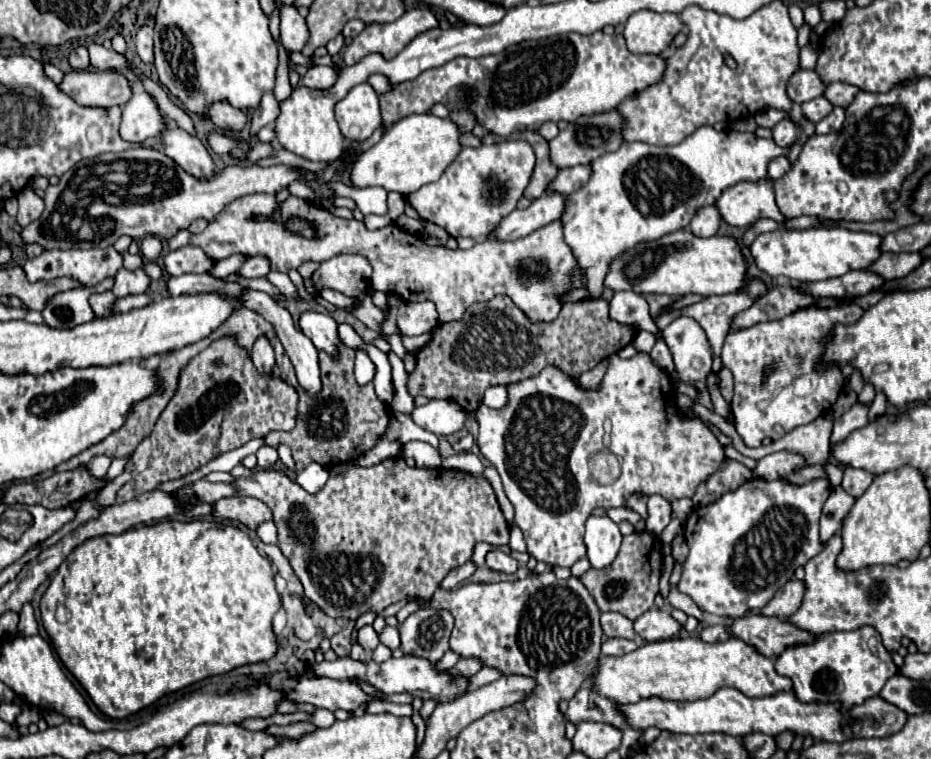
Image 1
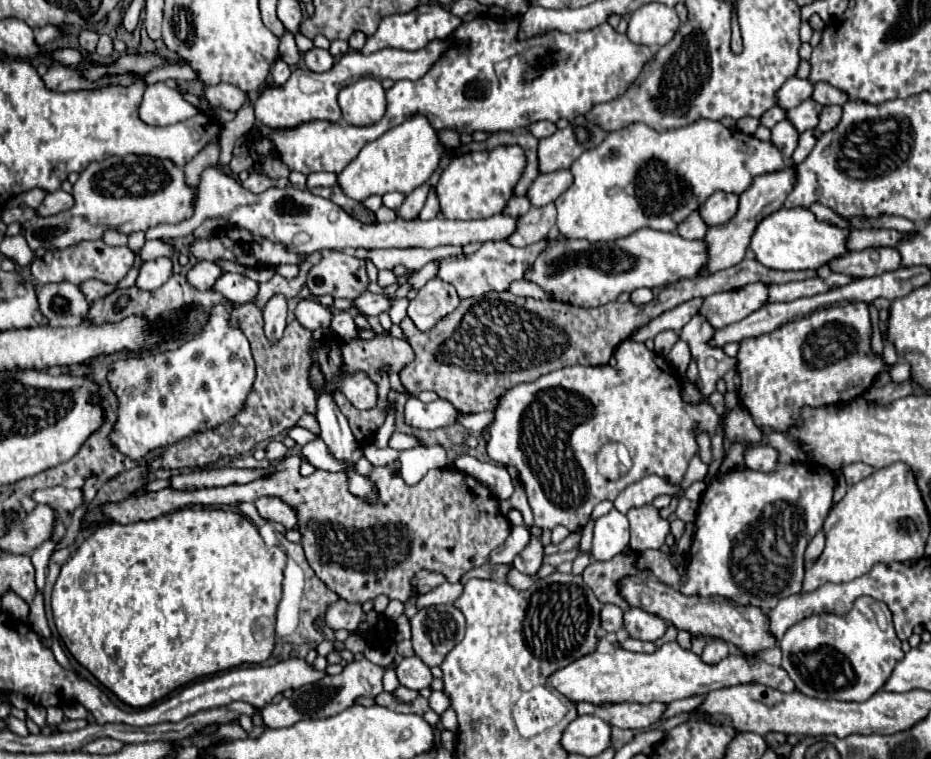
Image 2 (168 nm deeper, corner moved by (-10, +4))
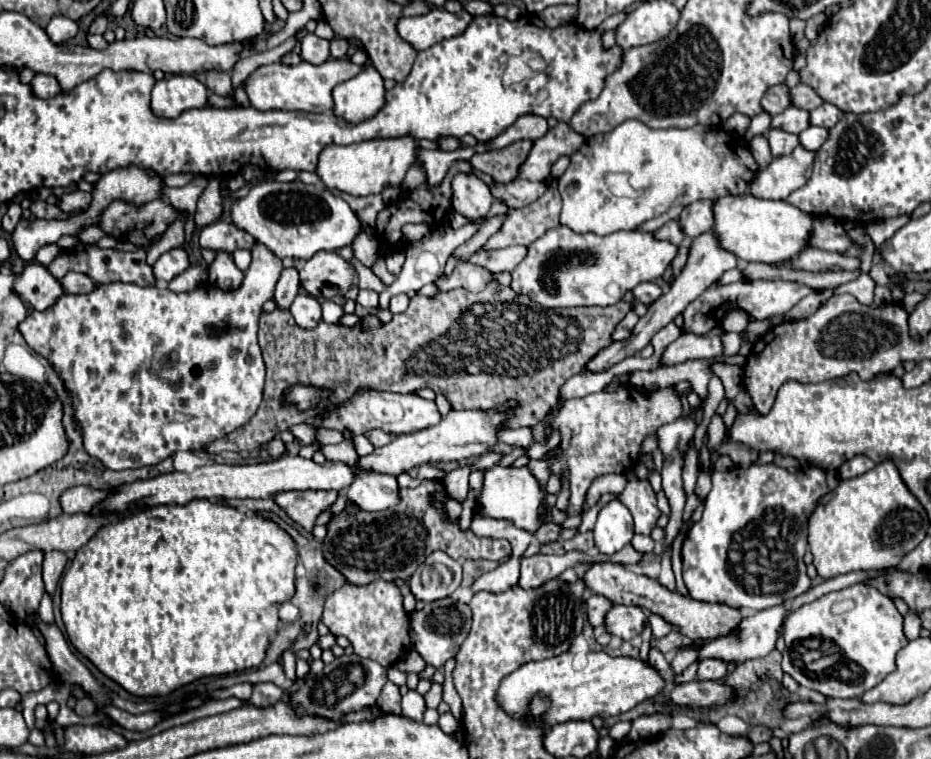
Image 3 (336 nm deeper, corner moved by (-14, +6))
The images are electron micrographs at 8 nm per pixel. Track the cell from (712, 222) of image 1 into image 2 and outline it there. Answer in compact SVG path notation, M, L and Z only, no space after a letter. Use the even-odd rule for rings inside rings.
M698 213L688 215L678 227L676 227L676 235L682 235L684 239L702 239L708 231L708 225L700 219Z

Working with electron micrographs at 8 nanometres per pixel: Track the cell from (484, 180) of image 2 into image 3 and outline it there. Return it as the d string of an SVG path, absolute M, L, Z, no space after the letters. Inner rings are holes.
M456 173L452 179L452 209L468 219L488 213L494 197L490 187L476 173Z

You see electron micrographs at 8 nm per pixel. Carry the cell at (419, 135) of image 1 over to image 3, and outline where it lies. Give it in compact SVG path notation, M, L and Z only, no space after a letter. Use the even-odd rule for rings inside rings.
M392 137L392 139L370 139L354 145L328 145L322 151L322 157L318 159L318 177L328 189L338 189L354 197L366 197L366 195L378 195L388 185L400 187L406 171L412 165L420 165L418 161L418 143L414 137Z

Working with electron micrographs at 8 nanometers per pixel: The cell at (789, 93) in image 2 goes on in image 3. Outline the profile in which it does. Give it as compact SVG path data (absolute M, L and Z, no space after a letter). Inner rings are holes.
M774 85L774 89L768 89L766 97L762 97L762 107L770 115L778 115L790 105L792 105L792 93L788 85Z

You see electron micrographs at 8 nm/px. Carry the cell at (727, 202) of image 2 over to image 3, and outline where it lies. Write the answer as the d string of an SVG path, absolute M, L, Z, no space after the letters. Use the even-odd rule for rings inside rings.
M704 199L688 205L680 215L682 229L688 237L696 237L714 227L714 201Z

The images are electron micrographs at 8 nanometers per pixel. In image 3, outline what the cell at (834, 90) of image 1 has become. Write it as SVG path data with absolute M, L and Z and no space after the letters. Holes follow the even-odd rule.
M800 83L794 87L794 105L800 109L806 109L806 111L812 111L812 109L824 105L824 99L810 85Z

